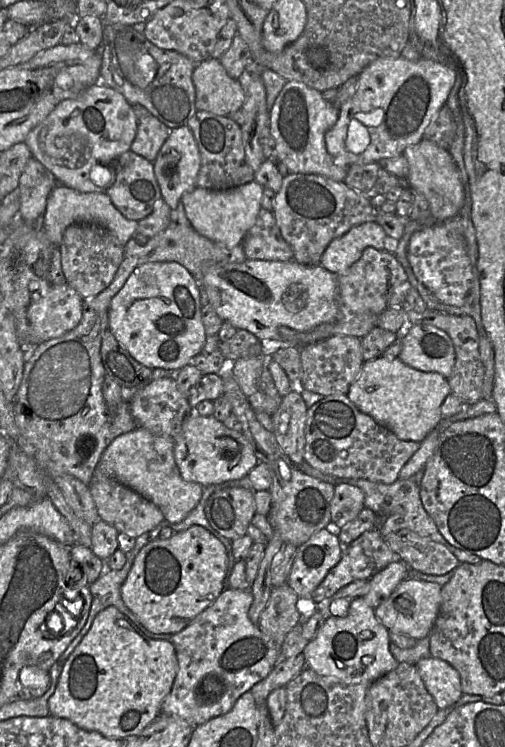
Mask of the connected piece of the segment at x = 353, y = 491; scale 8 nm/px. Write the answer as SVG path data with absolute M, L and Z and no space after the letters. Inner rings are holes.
M348 482L334 486L334 496L331 501L331 523L341 528L355 519L364 508L364 492Z

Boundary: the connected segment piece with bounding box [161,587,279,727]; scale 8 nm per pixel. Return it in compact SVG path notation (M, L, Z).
M228 587L187 627L172 636L178 660L178 672L170 693L162 702L162 714L178 716L193 727L197 727L229 712L242 694L268 676L277 662L279 648L250 621L248 611L253 599L253 594L248 588Z

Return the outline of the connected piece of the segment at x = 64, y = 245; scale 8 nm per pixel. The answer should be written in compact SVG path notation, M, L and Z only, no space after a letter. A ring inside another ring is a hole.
M94 223L70 225L59 248L67 283L84 300L96 296L110 285L124 258L124 245L109 230Z

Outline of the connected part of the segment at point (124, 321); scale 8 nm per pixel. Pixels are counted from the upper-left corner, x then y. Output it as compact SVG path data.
M150 262L138 266L112 298L109 329L129 354L142 365L154 369L181 370L204 347L206 332L202 322L200 292L195 277L178 262Z

